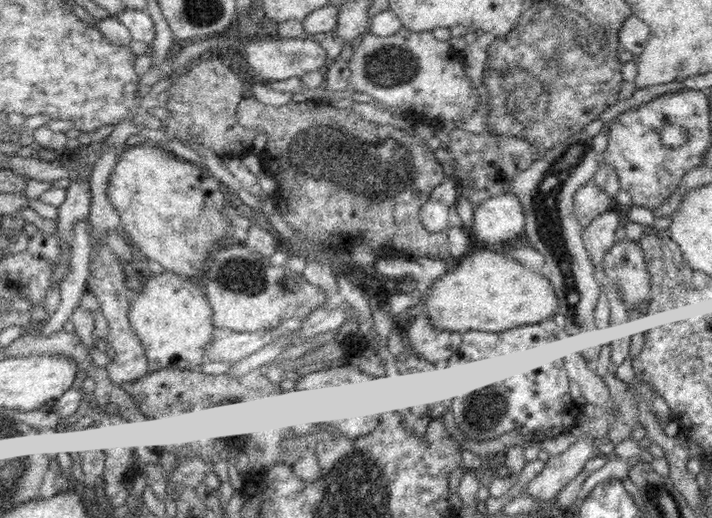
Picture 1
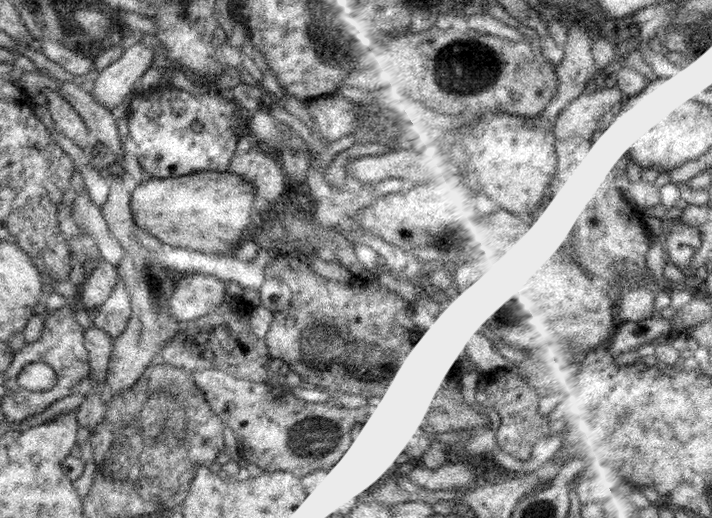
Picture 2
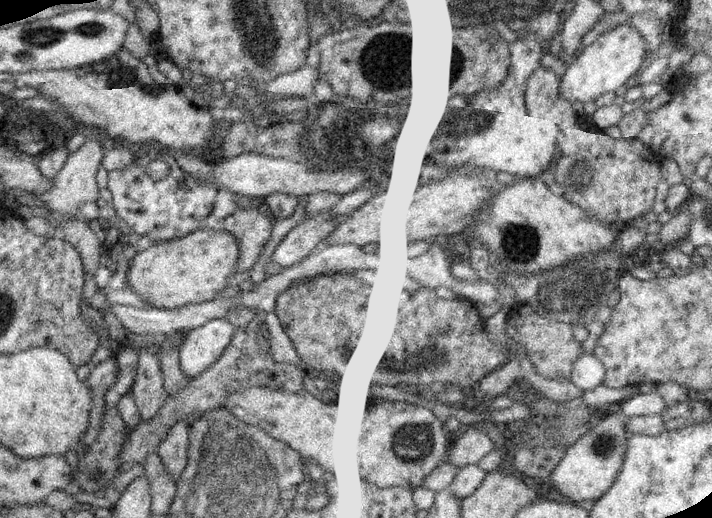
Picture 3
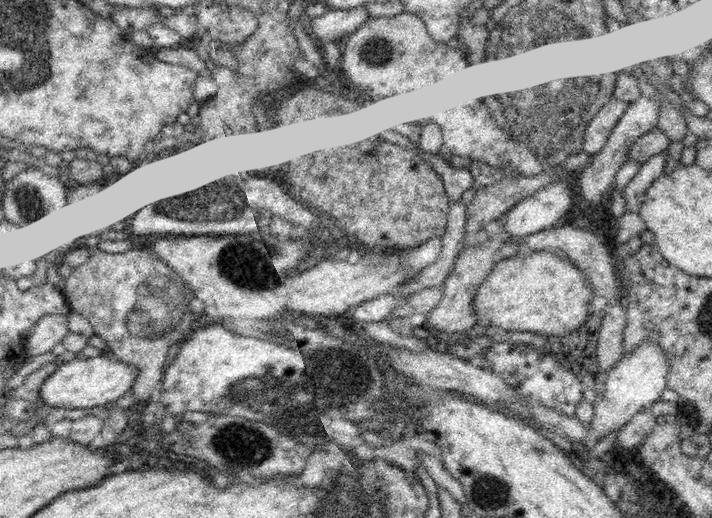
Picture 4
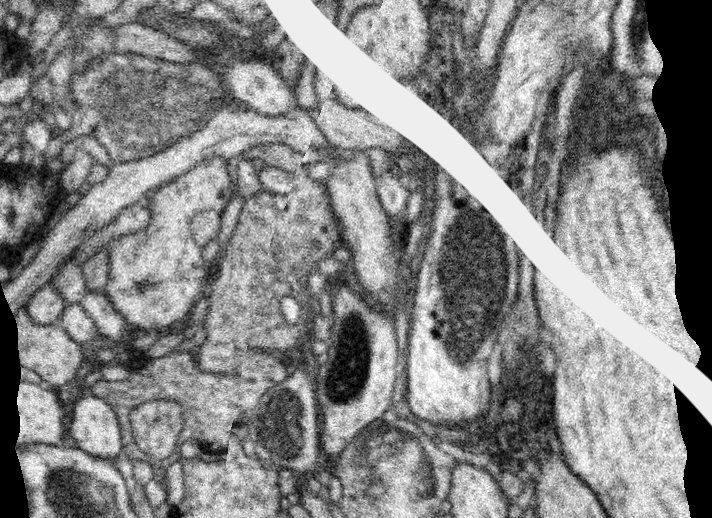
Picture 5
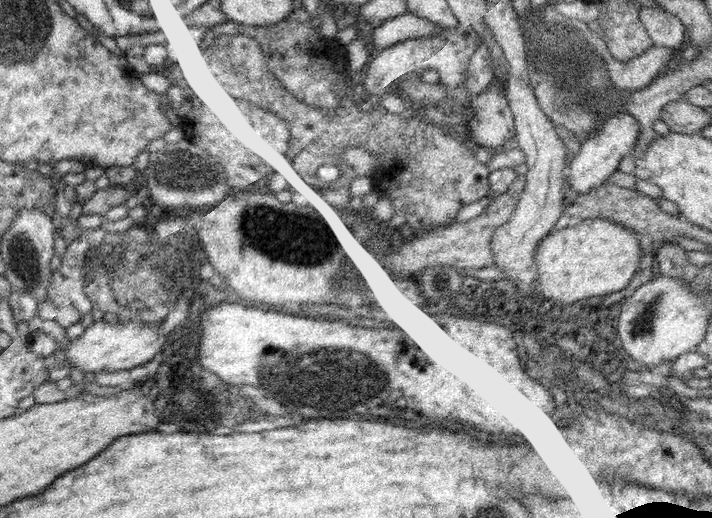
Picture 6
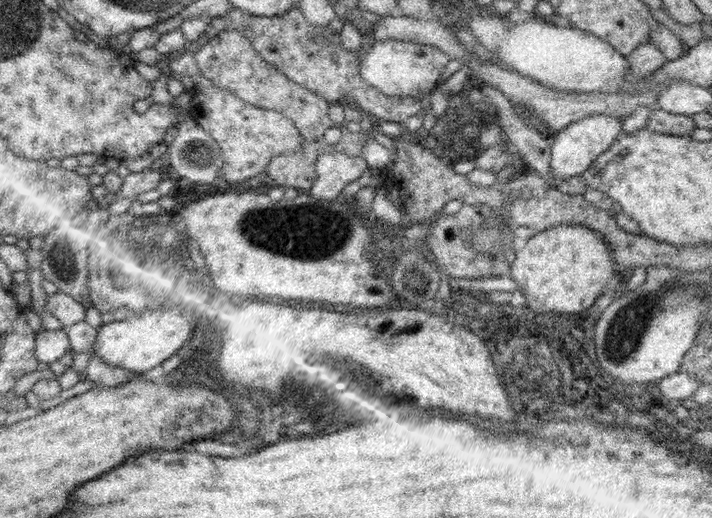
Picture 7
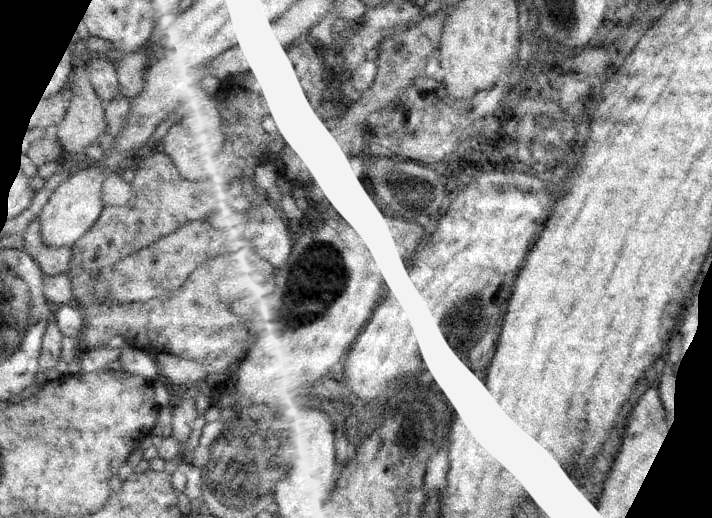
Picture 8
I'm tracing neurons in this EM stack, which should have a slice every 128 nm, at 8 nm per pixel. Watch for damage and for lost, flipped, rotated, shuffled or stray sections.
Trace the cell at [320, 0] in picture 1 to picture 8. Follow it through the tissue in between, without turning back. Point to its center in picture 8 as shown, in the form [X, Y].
[83, 124]

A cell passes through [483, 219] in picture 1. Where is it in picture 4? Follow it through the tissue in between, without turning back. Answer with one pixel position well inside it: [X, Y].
[546, 206]

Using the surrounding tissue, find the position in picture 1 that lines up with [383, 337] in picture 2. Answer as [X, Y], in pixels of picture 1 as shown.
[320, 174]

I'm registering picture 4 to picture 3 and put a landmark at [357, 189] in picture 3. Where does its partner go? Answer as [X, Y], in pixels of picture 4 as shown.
[340, 327]

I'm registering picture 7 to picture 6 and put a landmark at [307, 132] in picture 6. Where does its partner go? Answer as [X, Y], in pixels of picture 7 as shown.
[307, 122]

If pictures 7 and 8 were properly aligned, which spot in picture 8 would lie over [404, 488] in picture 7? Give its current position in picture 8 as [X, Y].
[575, 320]

